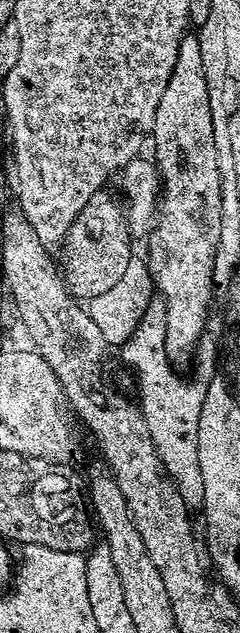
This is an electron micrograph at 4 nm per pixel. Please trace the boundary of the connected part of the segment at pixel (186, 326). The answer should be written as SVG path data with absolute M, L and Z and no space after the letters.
M185 34L184 40L178 49L178 61L174 61L174 73L170 73L170 81L166 81L166 93L162 93L162 101L158 101L158 113L154 113L154 125L150 136L150 147L156 150L154 162L160 171L160 182L162 184L162 194L158 208L158 218L156 228L147 236L148 251L146 255L149 272L152 275L152 282L159 298L165 305L166 319L166 345L165 349L173 364L180 365L195 356L197 348L200 346L200 339L205 333L205 328L210 322L208 306L212 303L212 266L215 268L218 263L218 248L220 246L220 226L222 225L222 173L218 173L218 148L214 146L214 121L210 117L210 89L206 89L206 69L202 65L202 45L195 34Z

